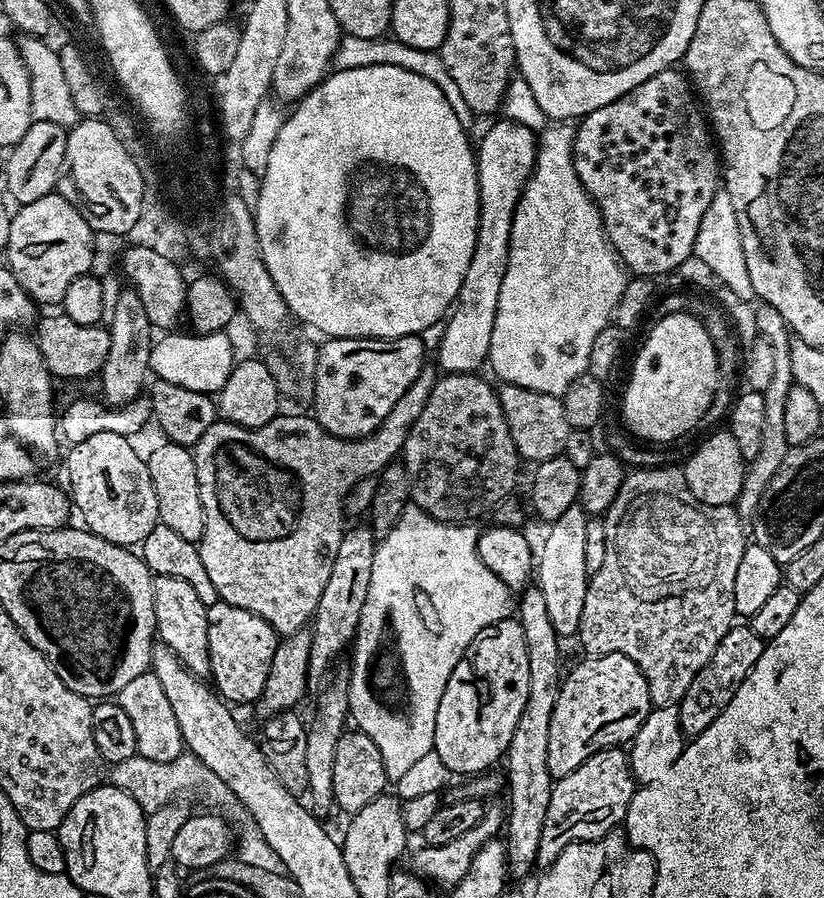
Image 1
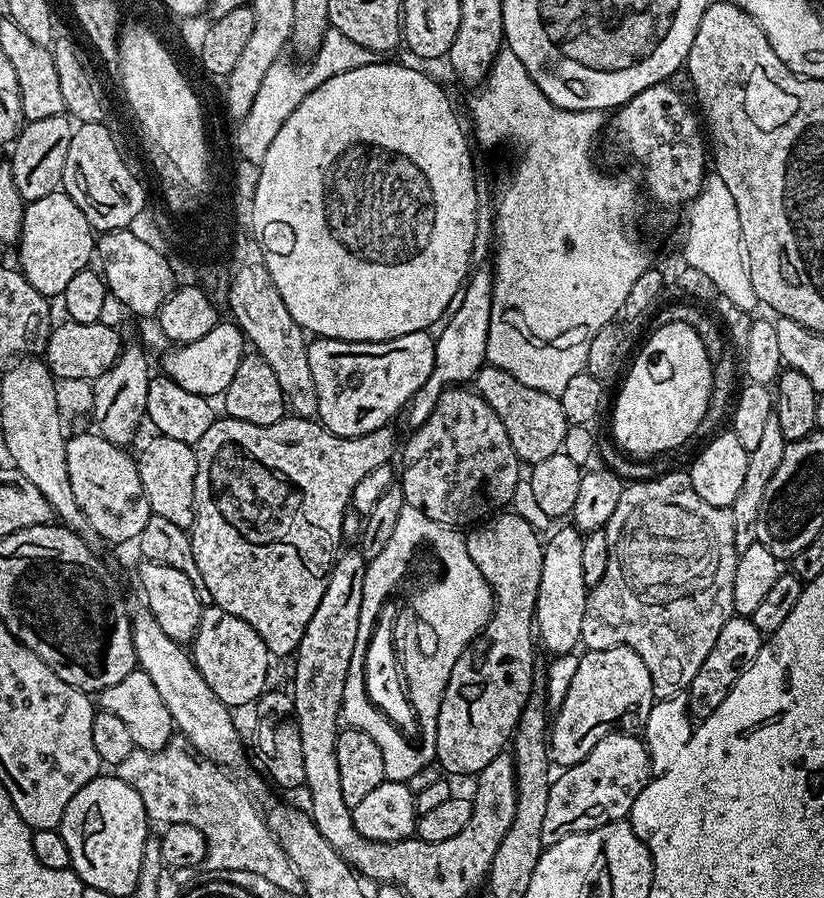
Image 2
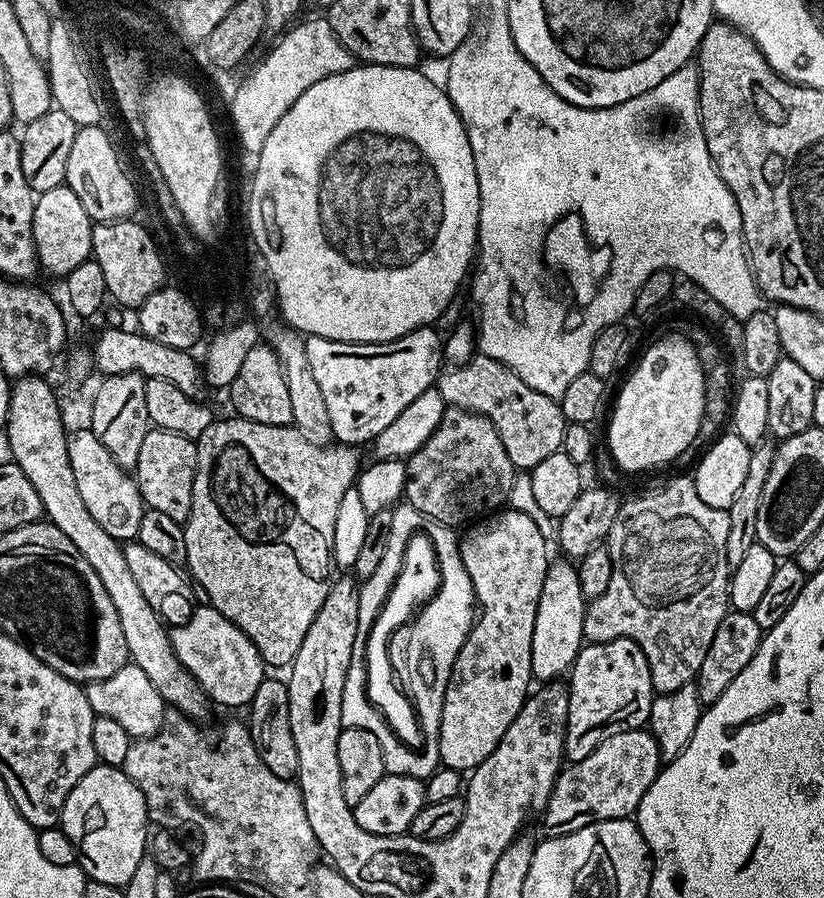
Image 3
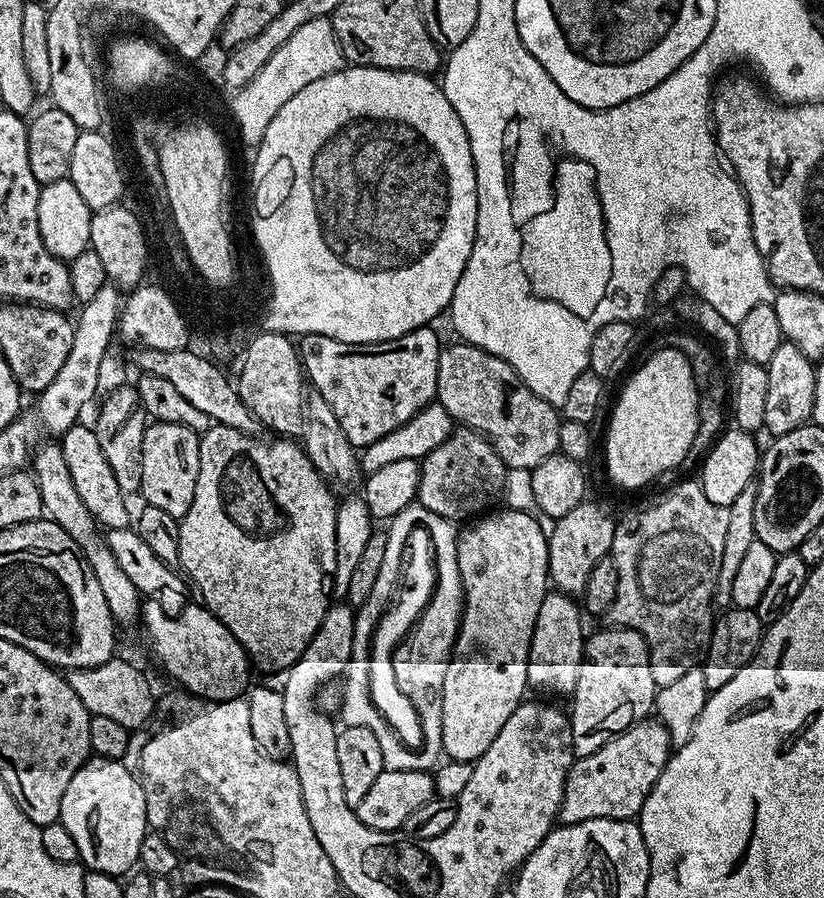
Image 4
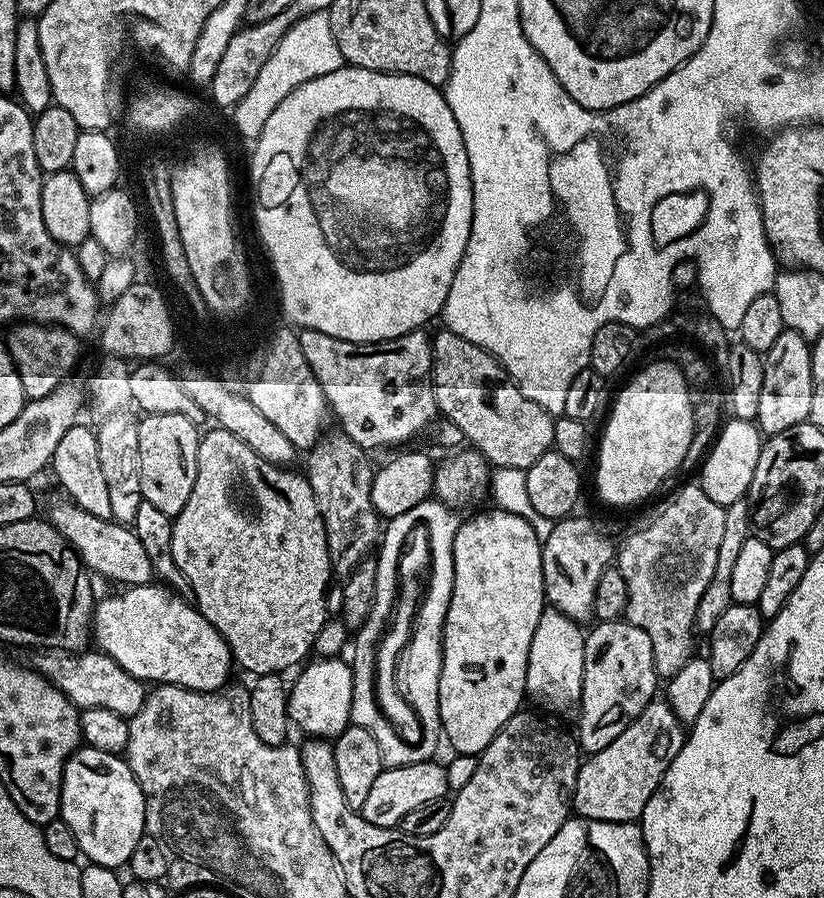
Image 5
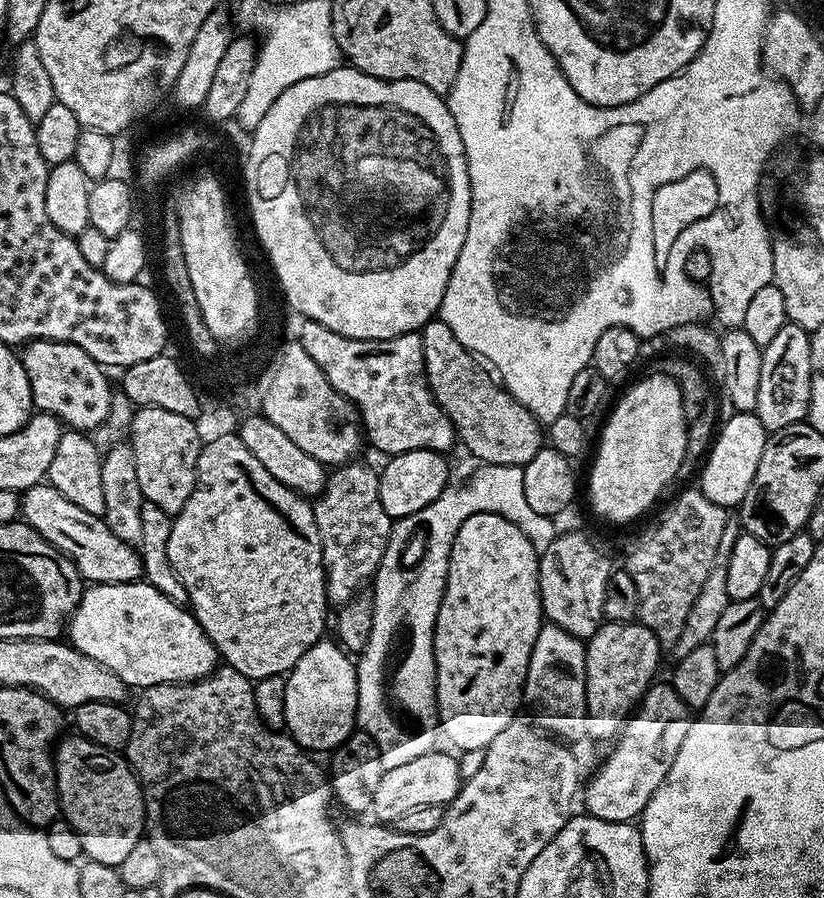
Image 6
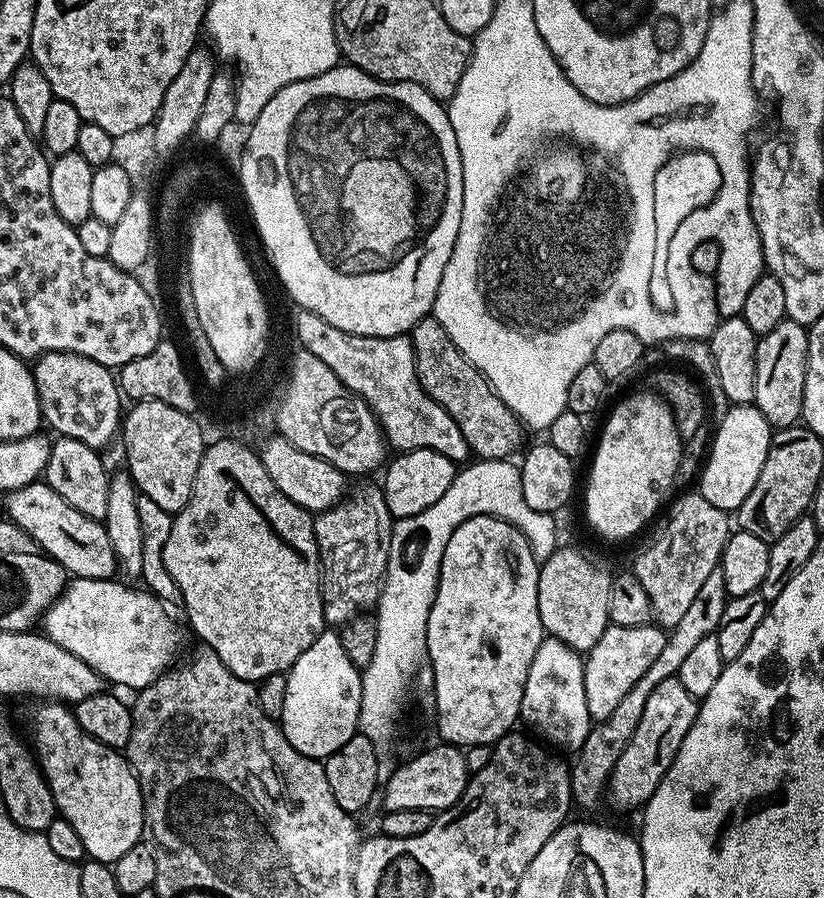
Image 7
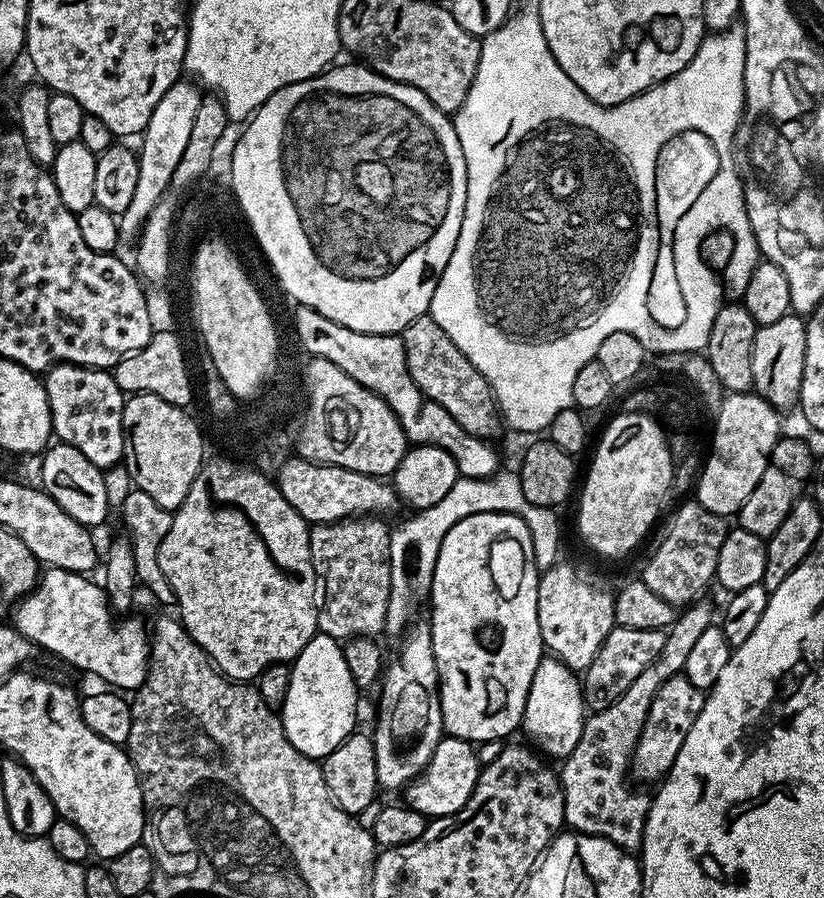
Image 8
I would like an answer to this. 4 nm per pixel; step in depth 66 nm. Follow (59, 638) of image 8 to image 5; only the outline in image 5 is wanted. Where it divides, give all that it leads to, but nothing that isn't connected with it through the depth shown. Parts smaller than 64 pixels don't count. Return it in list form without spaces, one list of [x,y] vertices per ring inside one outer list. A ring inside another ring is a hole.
[[[155,583],[137,584],[135,586],[125,587],[120,590],[117,596],[108,596],[104,601],[95,605],[92,614],[92,636],[94,644],[101,652],[105,652],[110,658],[114,658],[114,662],[118,662],[118,666],[122,666],[122,670],[126,670],[126,674],[130,674],[134,678],[145,682],[151,682],[153,685],[177,684],[183,688],[190,690],[198,690],[199,692],[218,692],[221,688],[229,683],[232,668],[234,669],[234,661],[232,659],[232,651],[228,648],[228,643],[222,638],[222,634],[218,634],[218,630],[214,630],[214,626],[210,626],[210,622],[206,622],[206,618],[200,613],[195,603],[189,602],[187,599],[181,598],[173,594],[167,587],[159,586],[156,588]]]

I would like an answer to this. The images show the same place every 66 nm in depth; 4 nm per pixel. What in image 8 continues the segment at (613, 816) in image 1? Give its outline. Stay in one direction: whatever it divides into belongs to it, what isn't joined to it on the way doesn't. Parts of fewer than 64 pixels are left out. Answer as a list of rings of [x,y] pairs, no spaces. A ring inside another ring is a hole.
[[[682,674],[662,682],[662,690],[658,690],[654,702],[650,702],[650,714],[646,714],[636,753],[630,761],[630,772],[635,779],[637,776],[640,780],[663,781],[670,766],[674,766],[674,758],[678,758],[678,750],[682,750],[682,742],[686,742],[686,734],[690,734],[690,726],[694,726],[705,699],[705,689],[694,686],[694,682]]]

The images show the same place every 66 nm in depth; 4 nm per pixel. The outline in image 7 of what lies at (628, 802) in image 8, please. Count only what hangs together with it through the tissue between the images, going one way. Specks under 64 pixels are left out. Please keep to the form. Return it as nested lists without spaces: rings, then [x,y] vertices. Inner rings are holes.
[[[718,570],[712,572],[710,578],[706,578],[706,582],[702,582],[702,586],[694,598],[694,603],[686,609],[685,616],[665,635],[662,651],[650,666],[650,670],[646,670],[646,674],[642,674],[642,678],[638,678],[638,682],[634,682],[634,690],[630,690],[630,694],[626,694],[626,698],[622,698],[622,702],[618,702],[618,707],[614,709],[614,714],[610,714],[610,718],[593,723],[583,748],[579,749],[577,756],[580,757],[577,758],[576,765],[573,763],[570,768],[572,799],[579,807],[581,804],[584,808],[592,808],[599,800],[602,800],[608,787],[608,779],[622,750],[626,750],[634,730],[638,730],[642,710],[646,710],[646,698],[650,698],[650,694],[654,690],[654,686],[658,686],[658,682],[666,682],[666,678],[679,673],[682,661],[696,649],[698,642],[702,642],[702,638],[715,633],[718,622],[722,622],[722,610],[726,610],[729,599],[722,574]]]

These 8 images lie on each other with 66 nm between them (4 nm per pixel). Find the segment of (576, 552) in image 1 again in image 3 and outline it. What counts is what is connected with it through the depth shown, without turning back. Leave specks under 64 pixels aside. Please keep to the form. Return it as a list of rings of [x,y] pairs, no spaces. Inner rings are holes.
[[[567,559],[549,563],[548,573],[542,582],[538,610],[534,618],[532,639],[532,675],[537,681],[552,682],[567,673],[580,653],[584,638],[584,613],[586,601],[582,586],[578,586],[577,565]],[[568,563],[568,564],[567,564]]]

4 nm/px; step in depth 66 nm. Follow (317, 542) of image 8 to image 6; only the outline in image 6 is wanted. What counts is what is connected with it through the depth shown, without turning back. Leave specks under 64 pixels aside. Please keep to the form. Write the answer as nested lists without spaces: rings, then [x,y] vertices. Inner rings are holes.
[[[349,462],[333,467],[327,473],[324,488],[312,504],[322,542],[324,585],[329,601],[336,606],[354,598],[367,585],[364,583],[367,580],[369,583],[375,577],[386,554],[394,523],[393,517],[382,510],[377,469],[372,469],[368,464],[356,463]]]

